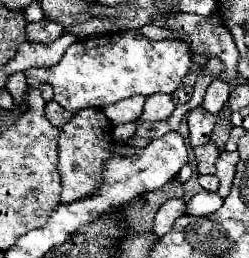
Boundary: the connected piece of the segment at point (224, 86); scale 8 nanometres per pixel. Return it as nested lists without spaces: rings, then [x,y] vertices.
[[[219,78],[213,80],[213,82],[209,84],[209,88],[205,90],[201,108],[207,110],[207,112],[211,112],[211,114],[217,114],[217,112],[223,108],[223,104],[227,102],[229,92],[231,92],[231,84],[229,84],[229,82],[219,80]]]

